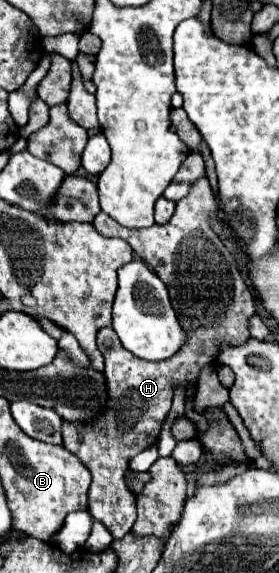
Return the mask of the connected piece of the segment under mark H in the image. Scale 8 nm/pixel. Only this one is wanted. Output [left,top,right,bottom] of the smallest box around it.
[62,176,256,540]

